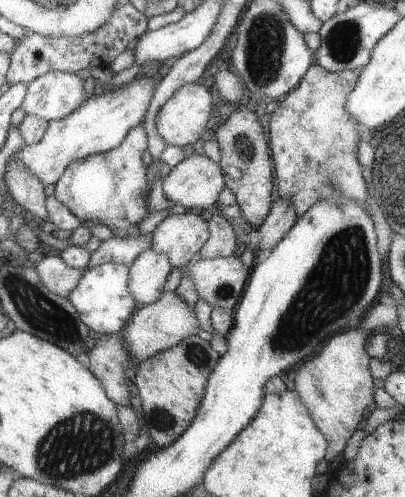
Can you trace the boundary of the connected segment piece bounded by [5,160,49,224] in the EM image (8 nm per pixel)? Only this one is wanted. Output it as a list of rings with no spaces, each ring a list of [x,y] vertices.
[[[13,160],[7,164],[5,184],[9,186],[9,192],[19,206],[41,218],[43,224],[49,222],[49,198],[45,194],[45,182],[41,182],[37,174],[33,174],[25,164],[19,164],[19,160]]]

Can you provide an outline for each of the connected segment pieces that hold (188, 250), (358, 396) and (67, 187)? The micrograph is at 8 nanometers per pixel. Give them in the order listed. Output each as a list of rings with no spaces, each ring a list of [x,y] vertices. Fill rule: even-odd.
[[[183,212],[167,216],[151,232],[151,250],[165,254],[173,268],[183,268],[197,258],[197,252],[209,240],[209,224],[201,216]]]
[[[359,328],[335,334],[313,358],[297,366],[297,370],[293,370],[287,378],[289,388],[297,392],[303,404],[309,408],[319,432],[327,438],[327,444],[331,446],[327,456],[337,456],[343,452],[345,442],[363,420],[365,406],[375,402],[373,378],[369,376],[369,356],[363,346],[365,338],[367,334]]]
[[[135,126],[111,152],[95,154],[75,162],[59,180],[55,196],[69,206],[81,222],[91,220],[107,226],[113,232],[113,238],[137,238],[141,236],[137,226],[147,216],[147,196],[151,190],[145,182],[145,166],[141,162],[143,152],[145,132],[143,126]]]

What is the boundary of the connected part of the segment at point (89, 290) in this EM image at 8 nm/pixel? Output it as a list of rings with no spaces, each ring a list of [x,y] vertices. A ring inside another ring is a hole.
[[[105,262],[101,266],[89,268],[79,284],[75,286],[75,292],[71,294],[71,302],[75,304],[75,310],[79,312],[81,320],[89,330],[101,334],[101,336],[115,336],[117,332],[127,326],[131,320],[135,308],[139,308],[137,300],[131,296],[129,290],[129,266],[127,264],[115,264],[115,262]]]

